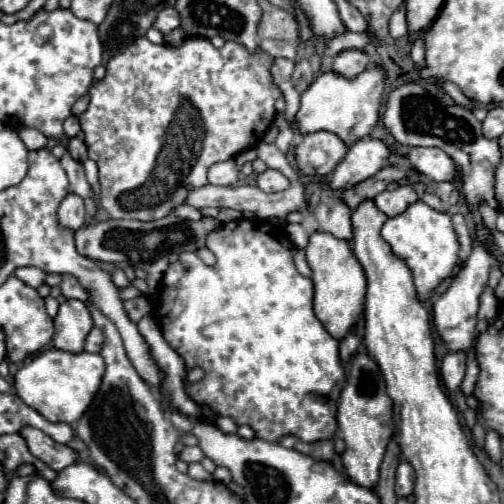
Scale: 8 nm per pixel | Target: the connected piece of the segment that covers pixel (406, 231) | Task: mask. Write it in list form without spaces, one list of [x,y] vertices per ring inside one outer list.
[[[425,202],[411,204],[403,214],[389,218],[383,224],[381,236],[391,244],[393,252],[407,262],[413,272],[417,298],[421,302],[429,300],[435,294],[435,288],[453,274],[453,268],[459,260],[459,240],[453,230],[451,216],[445,212],[437,212],[429,208]]]

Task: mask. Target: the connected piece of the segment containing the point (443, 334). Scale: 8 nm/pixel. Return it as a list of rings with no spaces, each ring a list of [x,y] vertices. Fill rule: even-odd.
[[[473,246],[473,252],[469,256],[469,260],[463,264],[461,272],[455,276],[453,284],[435,298],[433,302],[433,324],[435,330],[439,334],[439,338],[443,340],[443,344],[447,346],[449,352],[459,352],[459,350],[469,350],[475,338],[475,326],[477,326],[477,308],[479,308],[479,296],[481,290],[487,286],[487,276],[493,264],[499,264],[491,252],[485,246]]]

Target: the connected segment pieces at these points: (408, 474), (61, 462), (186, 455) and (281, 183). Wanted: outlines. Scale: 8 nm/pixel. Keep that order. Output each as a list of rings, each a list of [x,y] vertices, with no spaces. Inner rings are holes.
[[[399,462],[397,474],[395,474],[395,492],[399,498],[409,496],[413,492],[413,482],[415,482],[415,470],[409,462]]]
[[[23,426],[23,428],[19,430],[19,434],[21,434],[23,440],[27,442],[29,452],[31,452],[35,458],[43,460],[47,466],[51,466],[51,468],[57,470],[57,472],[63,470],[65,466],[77,462],[77,454],[75,454],[71,448],[67,448],[65,444],[53,442],[53,438],[49,438],[47,434],[43,434],[41,430],[37,430],[37,428],[33,428],[33,426]]]
[[[185,446],[185,448],[181,450],[179,458],[181,458],[183,462],[187,462],[187,464],[191,464],[191,462],[201,462],[201,460],[203,460],[203,452],[201,452],[199,446]]]
[[[267,168],[265,172],[259,174],[257,186],[259,186],[263,192],[281,192],[281,190],[287,190],[287,188],[289,188],[289,180],[287,180],[287,176],[283,176],[279,170]]]

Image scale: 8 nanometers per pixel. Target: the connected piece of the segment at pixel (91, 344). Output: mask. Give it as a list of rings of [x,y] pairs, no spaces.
[[[93,328],[85,340],[85,352],[99,352],[101,350],[101,344],[103,344],[103,334],[101,330]]]

